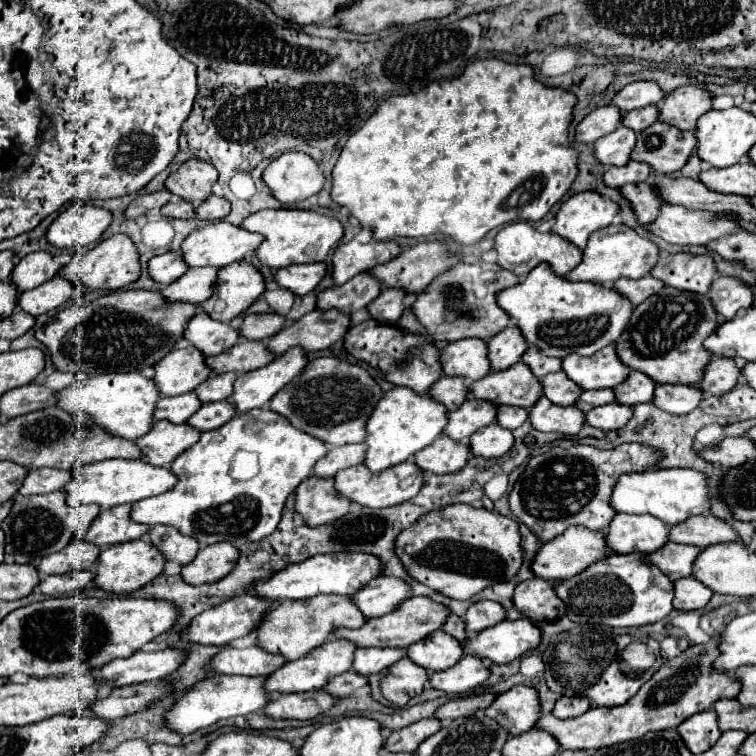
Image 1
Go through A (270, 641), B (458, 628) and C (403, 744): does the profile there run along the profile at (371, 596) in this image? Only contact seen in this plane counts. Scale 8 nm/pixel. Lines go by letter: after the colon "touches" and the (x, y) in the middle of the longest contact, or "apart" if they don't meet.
A: touches (356, 607)
B: apart
C: apart

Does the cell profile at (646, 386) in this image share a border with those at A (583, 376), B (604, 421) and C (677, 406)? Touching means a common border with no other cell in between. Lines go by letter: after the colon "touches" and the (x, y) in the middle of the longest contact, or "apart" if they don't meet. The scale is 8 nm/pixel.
A: touches (624, 379)
B: touches (624, 404)
C: touches (653, 392)

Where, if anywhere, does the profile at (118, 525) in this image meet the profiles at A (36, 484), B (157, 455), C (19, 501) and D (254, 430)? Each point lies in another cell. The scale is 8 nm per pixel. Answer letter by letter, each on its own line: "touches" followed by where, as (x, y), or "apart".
A: apart
B: apart
C: touches (91, 524)
D: touches (135, 521)

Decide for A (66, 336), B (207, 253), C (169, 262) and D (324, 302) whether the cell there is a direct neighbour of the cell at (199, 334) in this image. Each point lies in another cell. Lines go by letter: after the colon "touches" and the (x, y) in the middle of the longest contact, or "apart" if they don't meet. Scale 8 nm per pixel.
A: touches (188, 322)
B: apart
C: apart
D: apart

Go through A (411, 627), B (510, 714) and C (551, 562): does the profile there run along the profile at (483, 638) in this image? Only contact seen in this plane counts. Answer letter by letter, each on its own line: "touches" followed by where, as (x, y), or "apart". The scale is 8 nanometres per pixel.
A: apart
B: apart
C: apart

